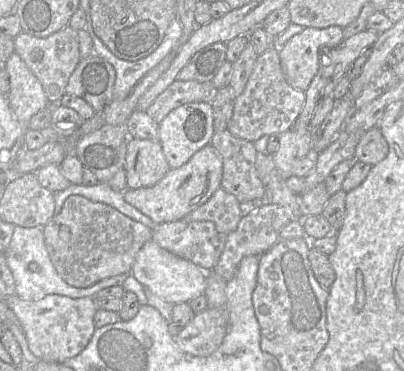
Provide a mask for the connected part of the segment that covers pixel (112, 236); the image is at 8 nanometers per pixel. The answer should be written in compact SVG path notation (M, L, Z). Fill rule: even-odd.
M74 195L66 199L61 211L43 227L50 260L61 278L76 288L87 288L113 276L130 274L135 257L142 246L152 239L152 230L122 214L114 207Z

